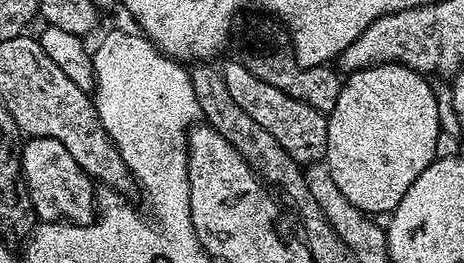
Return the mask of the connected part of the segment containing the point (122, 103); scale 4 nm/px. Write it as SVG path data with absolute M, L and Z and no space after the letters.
M135 30L109 33L93 48L91 62L95 75L95 115L119 149L128 172L136 181L143 183L145 192L155 192L155 200L163 204L163 216L167 216L167 224L175 224L175 216L179 216L179 220L183 220L183 216L190 216L187 133L200 119L201 113L188 69L180 61L164 56L146 36Z

